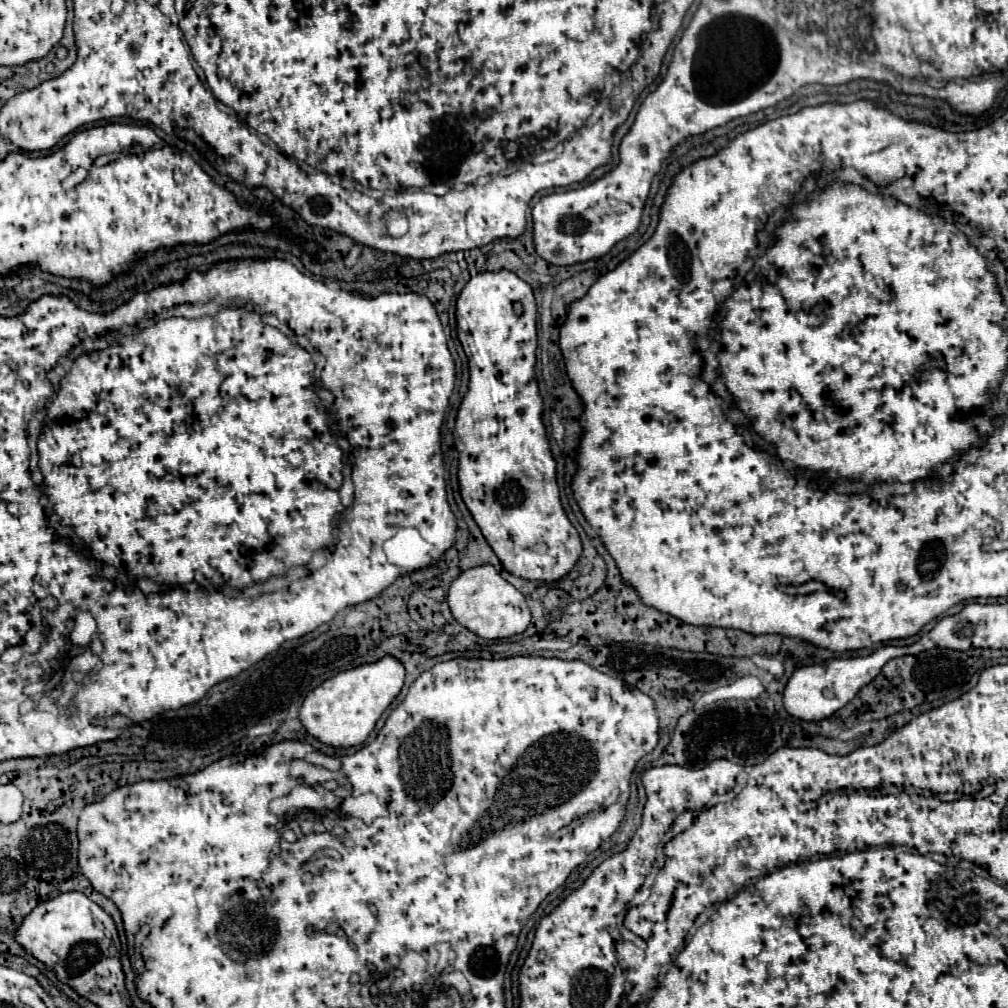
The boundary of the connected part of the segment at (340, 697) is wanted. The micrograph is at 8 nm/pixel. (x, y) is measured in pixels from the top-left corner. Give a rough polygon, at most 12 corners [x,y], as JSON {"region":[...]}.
{"region":[[394,656],[344,670],[302,702],[334,748],[362,744],[404,686]]}

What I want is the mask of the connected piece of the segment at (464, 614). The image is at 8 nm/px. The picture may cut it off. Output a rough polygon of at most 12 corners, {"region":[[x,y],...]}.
{"region":[[492,564],[464,570],[446,602],[488,640],[530,624],[526,598]]}

